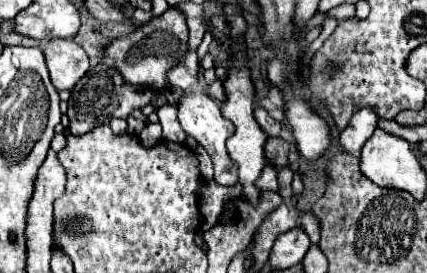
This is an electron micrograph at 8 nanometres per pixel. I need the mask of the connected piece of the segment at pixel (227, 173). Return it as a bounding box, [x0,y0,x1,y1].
[178,91,238,185]

